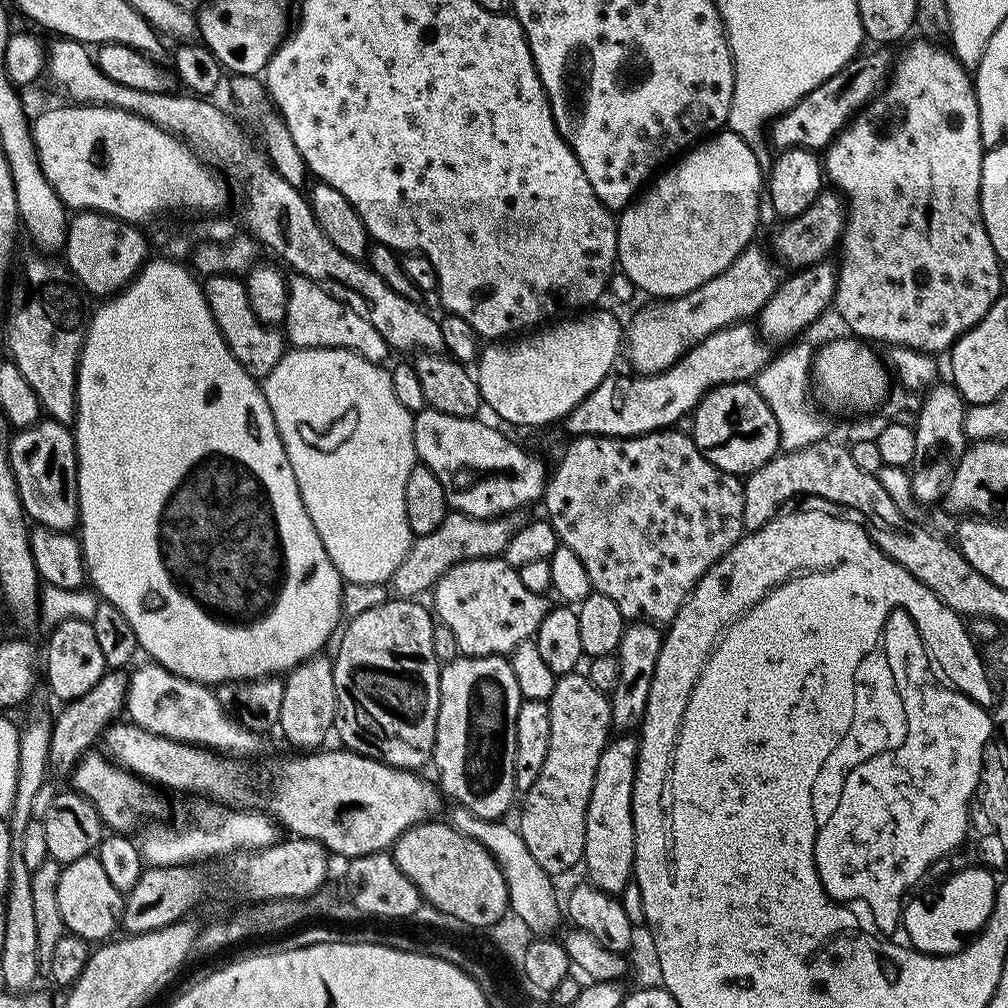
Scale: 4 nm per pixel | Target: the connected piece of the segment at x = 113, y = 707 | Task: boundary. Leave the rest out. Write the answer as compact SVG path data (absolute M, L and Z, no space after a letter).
M123 669L105 671L102 679L93 690L87 691L82 698L67 701L58 716L53 719L49 771L53 774L69 775L78 760L91 749L91 744L103 735L104 729L123 713L127 705L129 673Z

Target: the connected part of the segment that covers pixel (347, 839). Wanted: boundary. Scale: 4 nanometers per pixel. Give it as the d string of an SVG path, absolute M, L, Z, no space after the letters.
M336 746L333 752L324 752L325 750L312 750L307 754L296 754L294 758L280 760L272 769L269 770L268 776L268 808L267 811L274 817L277 825L281 829L289 828L293 837L302 840L313 840L318 842L333 857L344 856L345 861L353 860L359 856L366 854L374 854L375 852L383 852L391 849L396 843L397 838L406 830L410 830L416 824L422 824L433 819L432 816L440 808L440 800L442 801L442 792L435 783L432 784L428 780L423 780L420 774L407 768L391 768L389 764L385 764L383 760L376 756L359 756L356 752L349 752L343 747Z

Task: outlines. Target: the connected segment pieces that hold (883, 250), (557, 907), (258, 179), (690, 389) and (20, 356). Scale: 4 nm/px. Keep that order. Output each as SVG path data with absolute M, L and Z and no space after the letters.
M917 38L900 57L895 57L894 67L891 69L890 75L886 81L886 87L875 98L868 101L859 112L853 116L852 120L837 134L832 143L828 145L822 156L822 167L826 173L827 179L830 181L831 187L839 192L841 197L846 201L846 219L844 221L844 234L840 238L838 245L838 267L836 269L836 298L834 301L834 312L844 319L844 324L851 335L865 341L877 342L881 340L884 346L895 346L898 348L913 348L919 352L927 352L929 354L947 353L955 344L956 339L964 332L970 331L978 322L982 322L982 318L986 314L986 310L990 310L990 306L994 306L994 302L1002 294L1000 287L1000 269L1002 267L1000 259L994 254L994 246L990 246L990 234L986 234L986 226L982 218L982 206L980 205L980 183L982 182L982 158L984 157L986 146L982 142L982 130L980 129L980 119L978 118L978 98L976 97L976 86L973 77L970 75L969 69L963 68L958 62L958 58L947 47L939 48L939 43L933 42L928 38Z
M453 807L450 823L462 834L474 838L498 862L508 887L508 906L511 912L518 914L534 934L552 934L562 920L562 900L556 897L553 877L549 876L536 859L530 854L526 842L522 842L522 834L504 820L480 820L470 810Z
M67 38L53 41L46 52L46 72L72 99L69 101L77 105L94 104L98 108L117 108L138 114L138 118L146 118L191 144L201 157L221 173L236 172L237 182L244 187L244 224L248 227L245 229L257 245L264 247L265 244L274 255L281 256L297 276L329 285L337 284L353 292L356 295L356 300L351 301L353 310L362 314L362 318L366 318L366 322L370 322L370 326L382 334L389 349L401 348L404 352L412 353L417 350L440 352L443 349L439 319L423 312L415 299L392 290L363 259L355 260L342 254L342 250L338 250L338 246L334 246L334 242L322 234L307 195L301 189L290 186L286 178L272 169L272 161L261 151L257 141L252 141L244 133L245 125L231 111L223 112L218 105L211 104L211 99L195 94L176 96L172 92L147 92L134 90L134 86L122 86L122 82L114 82L114 78L106 78L106 74L102 74L93 53L80 41Z
M737 322L708 335L691 347L666 371L650 376L609 374L562 420L569 437L615 436L628 439L673 427L684 415L691 415L702 397L712 388L724 384L753 381L772 357L769 345L761 340L755 327Z
M48 254L35 255L21 262L12 293L8 296L7 355L34 390L41 409L59 424L71 425L76 419L76 371L80 365L80 352L84 349L84 336L88 332L90 308L84 305L85 293L69 272L67 263L60 261L59 264Z

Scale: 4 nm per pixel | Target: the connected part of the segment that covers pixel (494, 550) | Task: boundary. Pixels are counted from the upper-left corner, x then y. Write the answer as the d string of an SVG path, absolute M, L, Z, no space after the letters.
M448 511L446 518L430 534L413 539L406 558L402 558L402 566L394 570L390 588L400 598L420 598L431 589L454 566L467 560L491 560L503 557L506 546L526 523L523 511L509 512L506 516L498 516L494 520L483 520L467 516L461 512Z

